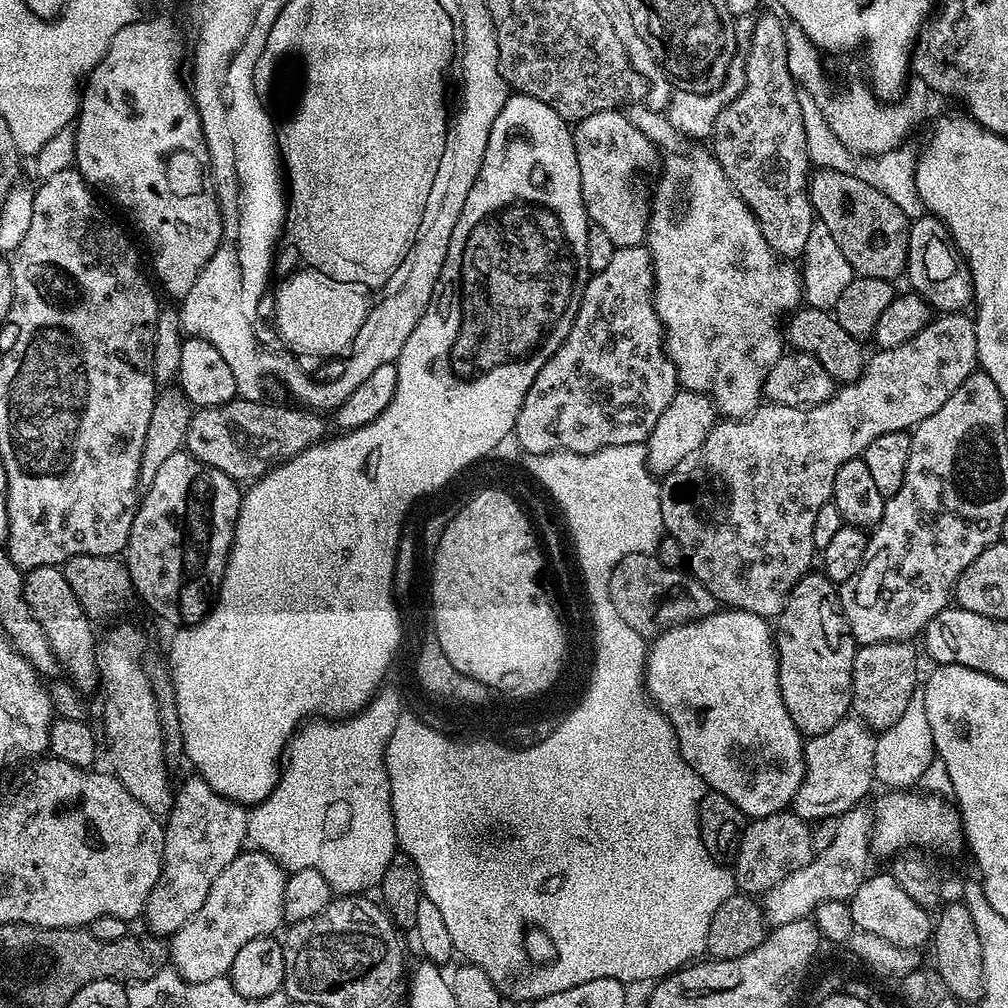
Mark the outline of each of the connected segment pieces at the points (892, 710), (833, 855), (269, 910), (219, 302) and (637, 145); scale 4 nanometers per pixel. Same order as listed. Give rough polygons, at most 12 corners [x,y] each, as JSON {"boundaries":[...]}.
{"boundaries":[[[903,640],[857,647],[855,719],[879,734],[918,691]],[[871,807],[838,819],[838,834],[763,893],[775,926],[817,905],[851,901],[869,875]],[[241,851],[170,937],[186,982],[228,976],[284,919],[285,869]],[[215,252],[178,308],[181,329],[210,342],[239,399],[263,401],[264,376],[300,388],[300,368],[260,356],[240,308],[236,252]],[[620,110],[572,141],[589,221],[643,245],[653,144]]]}

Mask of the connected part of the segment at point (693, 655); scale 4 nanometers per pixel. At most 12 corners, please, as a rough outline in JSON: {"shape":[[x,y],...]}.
{"shape":[[725,607],[651,641],[644,686],[745,817],[785,811],[805,737],[774,628]]}

